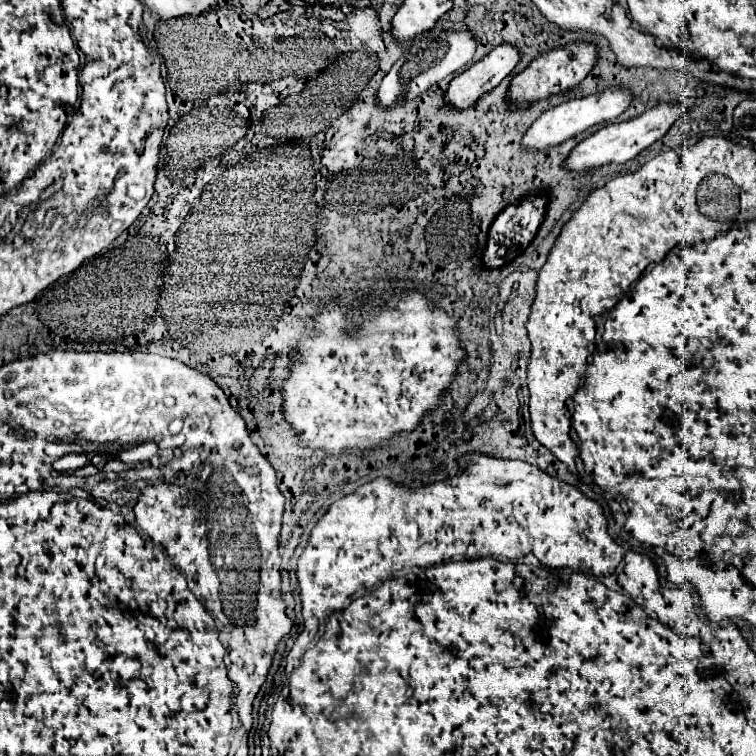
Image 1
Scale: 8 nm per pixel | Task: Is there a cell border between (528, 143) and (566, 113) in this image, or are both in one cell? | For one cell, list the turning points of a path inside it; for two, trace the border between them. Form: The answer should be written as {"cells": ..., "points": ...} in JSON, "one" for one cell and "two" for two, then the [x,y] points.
{"cells":"one","points":[[551,135]]}

